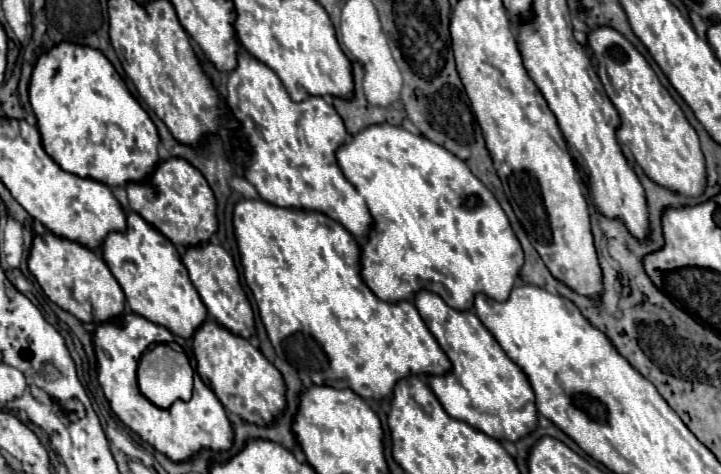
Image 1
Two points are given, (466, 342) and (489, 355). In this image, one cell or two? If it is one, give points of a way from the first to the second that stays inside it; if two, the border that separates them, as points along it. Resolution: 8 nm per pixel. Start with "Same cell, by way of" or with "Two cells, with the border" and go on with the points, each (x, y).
Same cell, by way of (477, 348)

